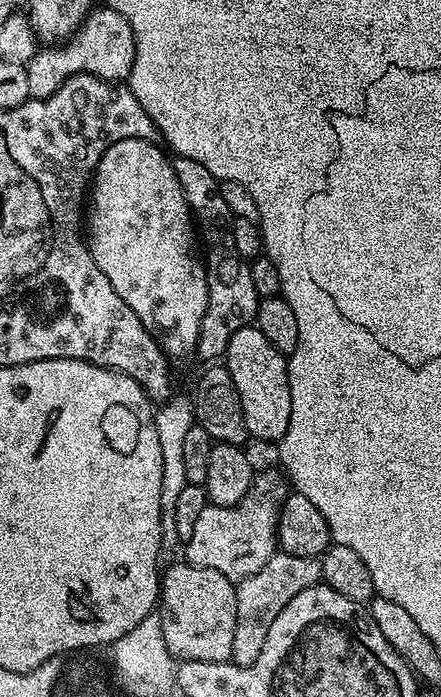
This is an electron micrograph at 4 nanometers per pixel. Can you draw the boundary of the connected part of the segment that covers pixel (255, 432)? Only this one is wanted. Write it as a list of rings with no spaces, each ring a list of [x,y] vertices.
[[[249,326],[230,338],[226,367],[230,378],[234,378],[234,390],[238,390],[238,398],[242,402],[249,437],[253,441],[281,440],[286,434],[286,426],[290,426],[290,382],[286,357],[274,350],[255,326]]]

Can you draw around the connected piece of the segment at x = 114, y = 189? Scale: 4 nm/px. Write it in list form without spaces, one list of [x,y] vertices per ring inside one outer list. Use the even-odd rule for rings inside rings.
[[[126,138],[114,142],[102,154],[90,181],[90,207],[86,212],[88,250],[98,270],[110,278],[118,298],[138,314],[145,328],[153,334],[164,332],[158,336],[158,343],[172,358],[191,357],[195,353],[204,311],[208,308],[208,273],[201,253],[196,253],[192,224],[194,228],[194,216],[182,194],[178,174],[172,169],[169,153],[159,143]]]

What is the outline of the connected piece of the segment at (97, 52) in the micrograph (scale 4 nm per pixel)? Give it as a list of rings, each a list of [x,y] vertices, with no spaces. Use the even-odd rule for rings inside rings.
[[[107,6],[93,7],[86,19],[80,23],[80,29],[75,32],[71,40],[65,40],[59,46],[49,47],[47,50],[37,51],[28,61],[28,77],[30,86],[34,90],[55,90],[62,81],[70,76],[85,72],[109,82],[127,81],[134,66],[134,30],[130,30],[130,22],[122,18],[112,8]]]

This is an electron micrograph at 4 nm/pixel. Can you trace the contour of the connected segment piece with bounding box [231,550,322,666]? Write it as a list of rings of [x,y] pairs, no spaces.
[[[276,551],[258,570],[258,574],[250,574],[250,578],[236,584],[236,601],[238,602],[238,618],[234,626],[234,650],[231,663],[238,666],[250,666],[258,654],[262,654],[262,645],[266,642],[266,634],[270,634],[270,625],[278,614],[282,614],[282,606],[294,598],[294,594],[302,594],[302,590],[312,588],[321,583],[320,560],[315,556],[299,556]]]

